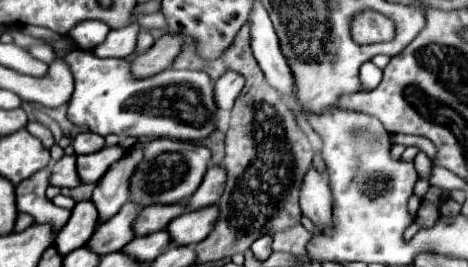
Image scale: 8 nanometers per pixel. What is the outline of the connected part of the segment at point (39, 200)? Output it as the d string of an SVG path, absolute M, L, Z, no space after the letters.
M42 169L38 173L34 173L32 177L28 177L26 181L18 183L16 189L16 207L18 211L30 213L36 223L48 223L52 225L52 231L56 233L58 229L62 229L66 225L66 221L70 219L70 211L56 207L48 197L46 197L46 187L48 187L48 177L50 177L50 169Z

